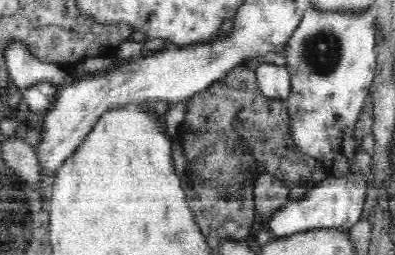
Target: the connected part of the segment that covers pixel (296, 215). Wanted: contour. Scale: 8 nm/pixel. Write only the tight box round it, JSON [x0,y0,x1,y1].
[262,174,368,238]

